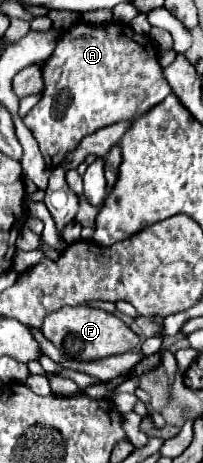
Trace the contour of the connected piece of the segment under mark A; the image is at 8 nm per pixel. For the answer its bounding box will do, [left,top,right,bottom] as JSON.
[23,22,171,170]

